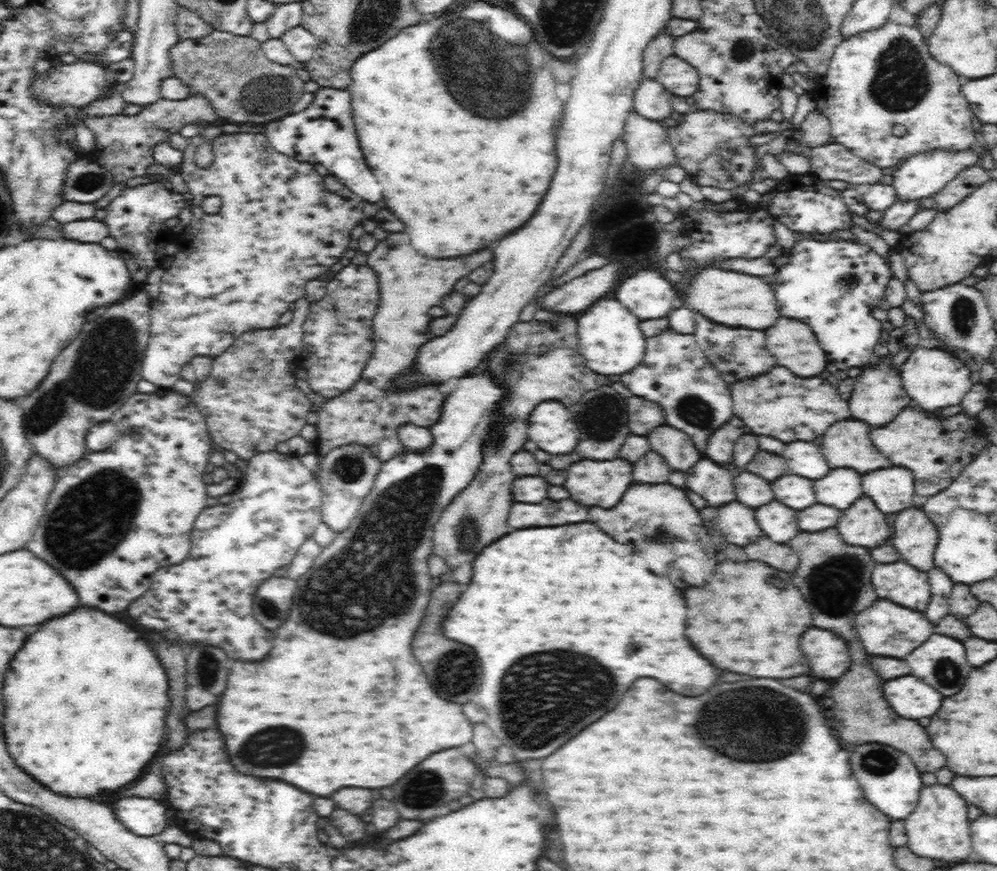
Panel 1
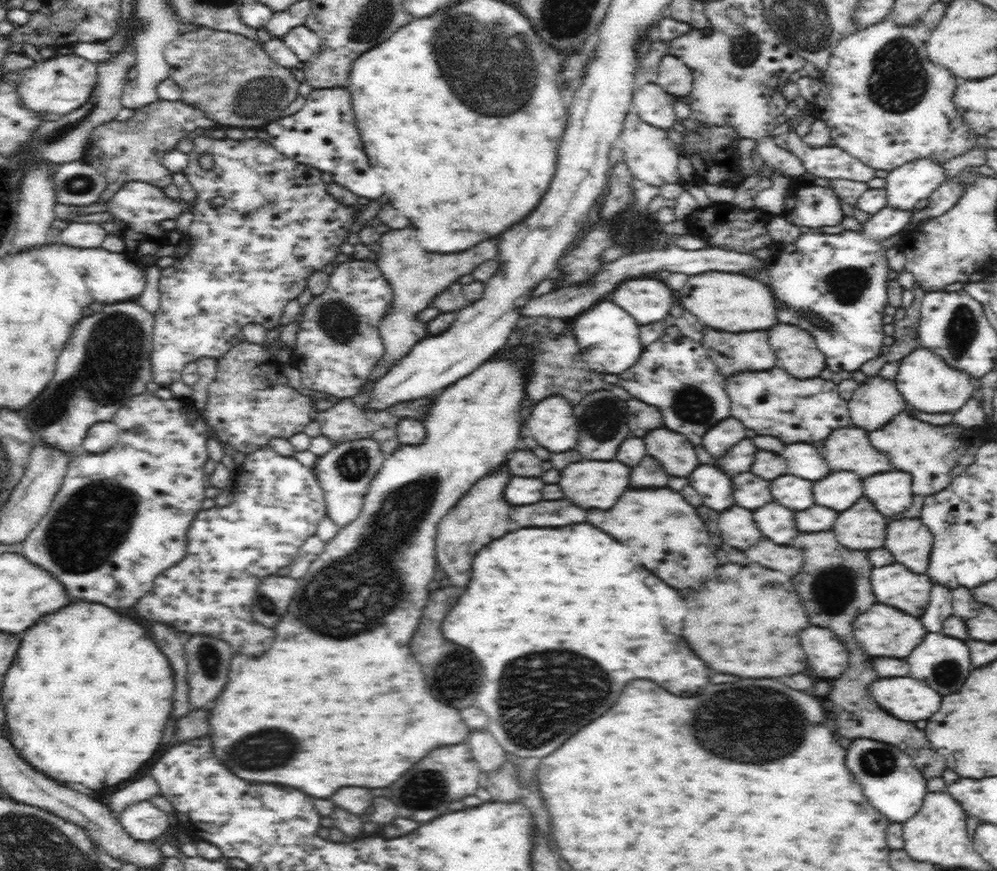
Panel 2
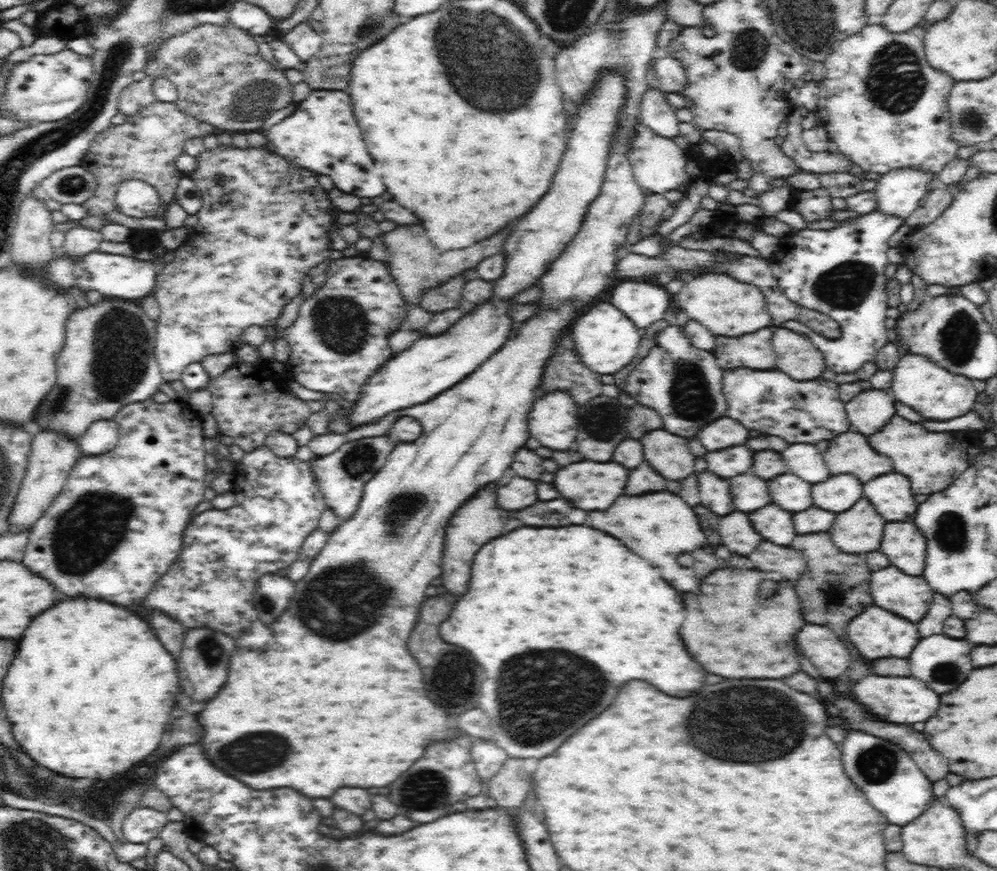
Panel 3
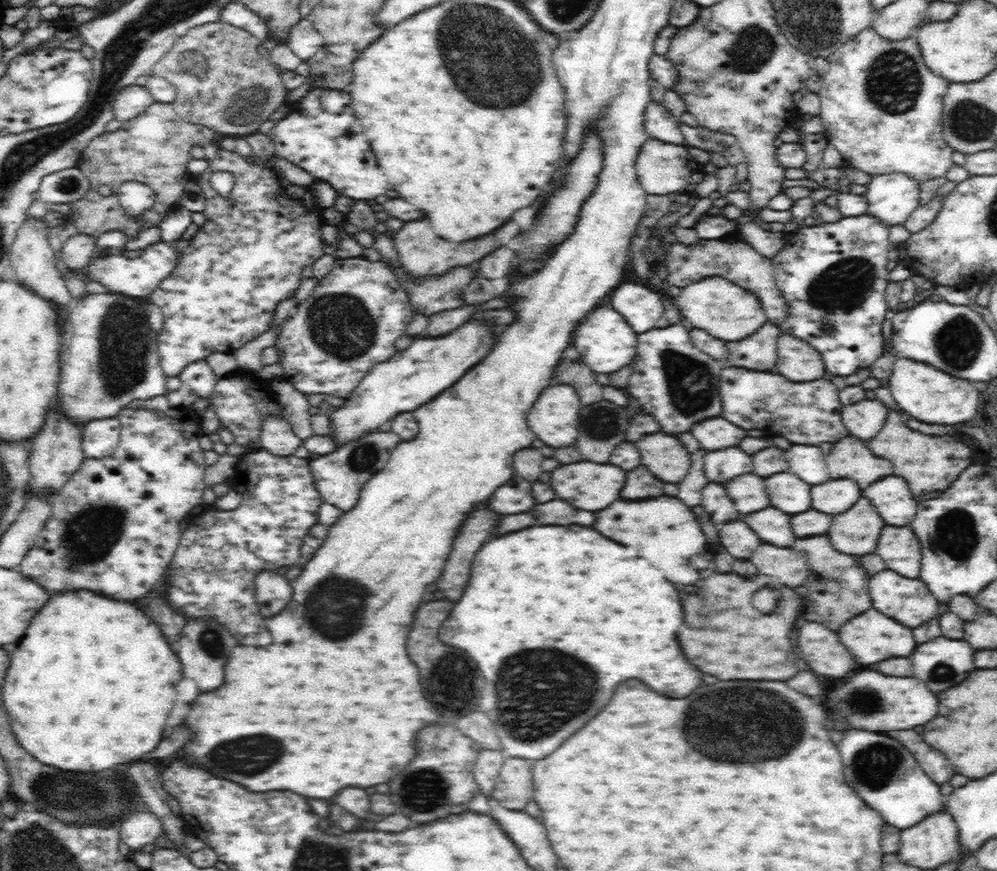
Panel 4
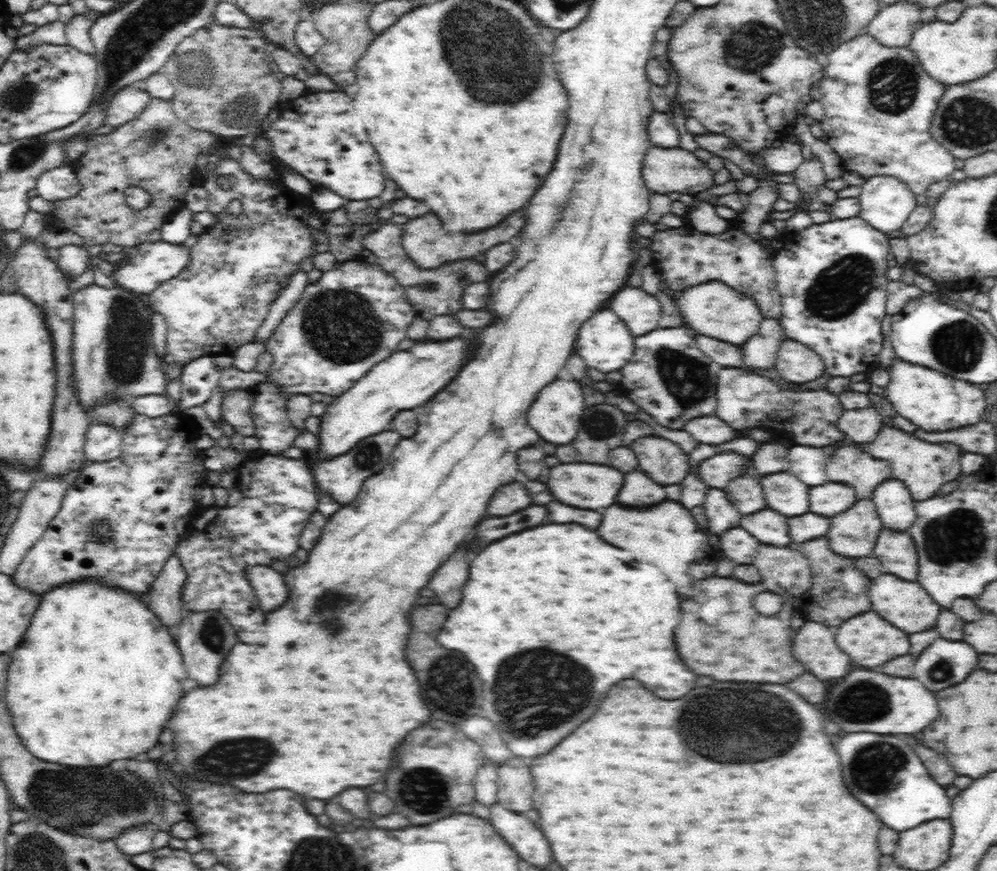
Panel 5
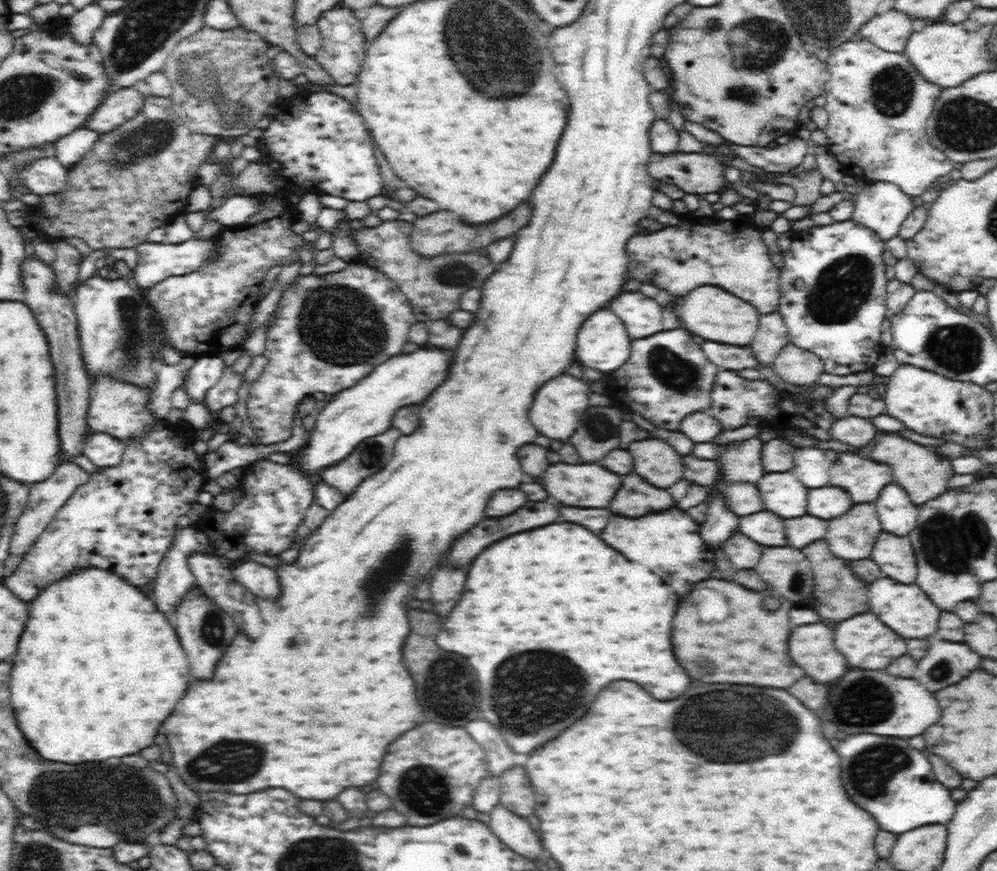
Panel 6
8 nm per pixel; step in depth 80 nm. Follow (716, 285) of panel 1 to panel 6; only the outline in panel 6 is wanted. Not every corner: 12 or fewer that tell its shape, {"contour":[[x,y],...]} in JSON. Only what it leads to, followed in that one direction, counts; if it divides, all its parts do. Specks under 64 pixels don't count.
{"contour":[[716,286],[674,308],[686,330],[744,347],[758,330],[752,304]]}

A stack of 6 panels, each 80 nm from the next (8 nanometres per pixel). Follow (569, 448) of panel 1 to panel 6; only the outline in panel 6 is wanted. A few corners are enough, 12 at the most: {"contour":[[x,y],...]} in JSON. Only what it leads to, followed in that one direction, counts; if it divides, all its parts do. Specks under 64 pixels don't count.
{"contour":[[563,373],[536,392],[530,420],[568,440],[588,408],[588,383]]}

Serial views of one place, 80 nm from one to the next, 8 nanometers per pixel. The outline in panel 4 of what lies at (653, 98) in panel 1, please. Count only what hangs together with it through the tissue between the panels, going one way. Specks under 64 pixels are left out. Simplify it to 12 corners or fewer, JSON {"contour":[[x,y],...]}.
{"contour":[[657,101],[644,113],[650,138],[683,145],[679,121]]}

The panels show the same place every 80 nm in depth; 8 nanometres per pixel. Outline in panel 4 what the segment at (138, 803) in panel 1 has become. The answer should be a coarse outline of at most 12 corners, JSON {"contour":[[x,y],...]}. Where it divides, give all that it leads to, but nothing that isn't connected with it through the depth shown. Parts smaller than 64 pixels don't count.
{"contour":[[153,811],[136,812],[119,824],[122,845],[140,849],[163,830]]}

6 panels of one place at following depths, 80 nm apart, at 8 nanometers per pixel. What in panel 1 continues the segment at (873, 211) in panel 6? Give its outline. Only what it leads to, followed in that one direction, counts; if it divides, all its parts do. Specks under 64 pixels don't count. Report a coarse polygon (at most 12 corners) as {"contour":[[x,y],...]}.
{"contour":[[924,152],[892,175],[898,203],[932,197],[965,169],[966,152]]}

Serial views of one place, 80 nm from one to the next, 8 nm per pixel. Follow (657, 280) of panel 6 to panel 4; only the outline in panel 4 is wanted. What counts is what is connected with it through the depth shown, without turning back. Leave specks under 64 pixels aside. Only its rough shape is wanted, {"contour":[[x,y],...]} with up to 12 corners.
{"contour":[[747,242],[674,244],[670,285],[708,276],[754,292],[772,324],[788,318],[772,261]]}

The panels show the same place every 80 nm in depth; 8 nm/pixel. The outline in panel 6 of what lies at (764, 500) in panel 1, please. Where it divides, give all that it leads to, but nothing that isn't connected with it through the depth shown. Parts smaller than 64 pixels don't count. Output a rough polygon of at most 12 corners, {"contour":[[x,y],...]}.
{"contour":[[754,484],[722,488],[728,508],[738,516],[764,510]]}

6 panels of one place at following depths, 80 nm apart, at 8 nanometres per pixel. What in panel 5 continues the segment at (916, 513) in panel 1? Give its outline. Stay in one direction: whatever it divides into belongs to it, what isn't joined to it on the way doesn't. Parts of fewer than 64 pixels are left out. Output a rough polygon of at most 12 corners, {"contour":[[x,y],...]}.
{"contour":[[884,528],[874,557],[884,573],[918,576],[916,546],[908,532]]}

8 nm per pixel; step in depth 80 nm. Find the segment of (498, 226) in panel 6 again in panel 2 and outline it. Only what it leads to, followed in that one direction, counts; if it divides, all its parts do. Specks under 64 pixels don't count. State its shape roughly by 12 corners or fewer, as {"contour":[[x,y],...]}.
{"contour":[[412,228],[390,230],[374,257],[391,285],[383,358],[370,380],[430,336],[418,312],[497,258],[498,240],[432,254]]}

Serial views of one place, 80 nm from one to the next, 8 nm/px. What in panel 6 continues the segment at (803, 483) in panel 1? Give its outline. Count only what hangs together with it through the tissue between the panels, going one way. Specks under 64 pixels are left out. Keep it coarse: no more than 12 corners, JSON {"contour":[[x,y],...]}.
{"contour":[[792,472],[758,482],[764,508],[782,516],[806,514],[806,492]]}

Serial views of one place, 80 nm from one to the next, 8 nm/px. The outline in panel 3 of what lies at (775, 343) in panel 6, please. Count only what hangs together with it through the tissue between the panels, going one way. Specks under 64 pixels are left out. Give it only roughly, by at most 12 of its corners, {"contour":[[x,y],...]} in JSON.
{"contour":[[762,328],[740,340],[716,336],[716,362],[723,370],[776,368]]}

